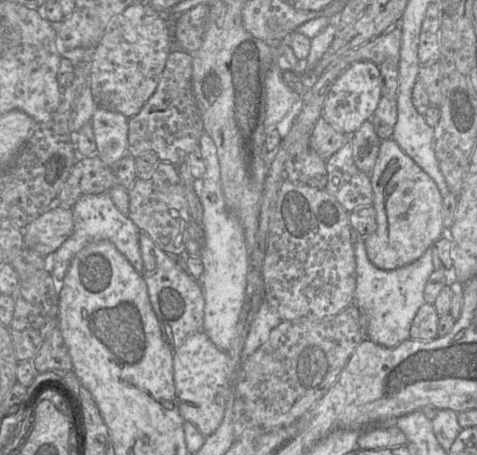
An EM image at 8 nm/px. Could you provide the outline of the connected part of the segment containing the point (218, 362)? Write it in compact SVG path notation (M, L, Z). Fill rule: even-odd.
M202 331L189 335L173 352L173 379L179 413L184 421L192 423L205 437L213 434L221 424L225 407L234 383L234 361L227 352L218 349Z

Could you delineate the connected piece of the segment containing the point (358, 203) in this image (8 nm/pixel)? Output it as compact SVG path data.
M348 141L326 160L325 190L349 213L373 204L370 175L360 171L353 160L352 144Z

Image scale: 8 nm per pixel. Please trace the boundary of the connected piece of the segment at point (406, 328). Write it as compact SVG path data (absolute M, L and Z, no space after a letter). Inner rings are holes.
M364 238L354 244L356 261L356 289L354 303L364 318L365 338L384 347L393 348L410 338L410 328L419 308L426 303L424 289L435 271L432 248L416 261L394 270L381 270L369 260Z

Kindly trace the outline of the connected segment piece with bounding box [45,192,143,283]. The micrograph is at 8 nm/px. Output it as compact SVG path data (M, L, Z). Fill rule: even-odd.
M108 192L101 194L86 194L81 196L72 207L72 211L74 220L73 233L53 254L45 256L45 258L49 258L50 273L58 283L62 282L64 279L72 259L78 252L80 252L88 244L102 240L107 240L114 244L117 250L127 258L133 268L139 274L143 273L143 259L139 245L140 229L129 219L127 215L123 215L117 209Z

